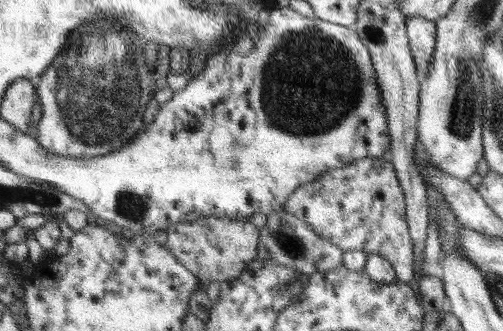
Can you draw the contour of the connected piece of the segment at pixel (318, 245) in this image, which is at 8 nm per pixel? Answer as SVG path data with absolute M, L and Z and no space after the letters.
M284 206L268 213L266 218L266 224L259 229L259 242L264 244L270 258L276 260L280 266L308 275L343 267L344 250L318 236L306 221L302 221L294 216L294 213L286 211Z

